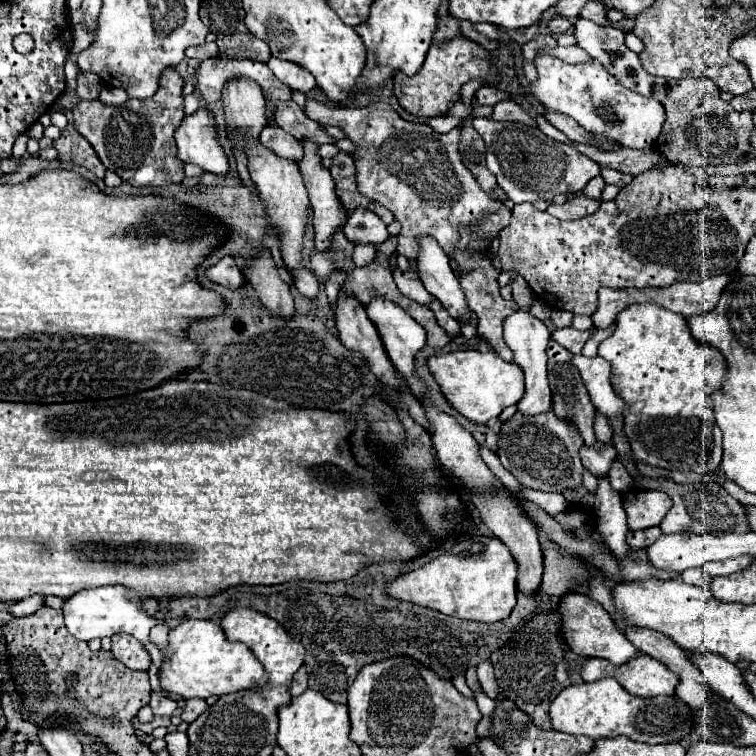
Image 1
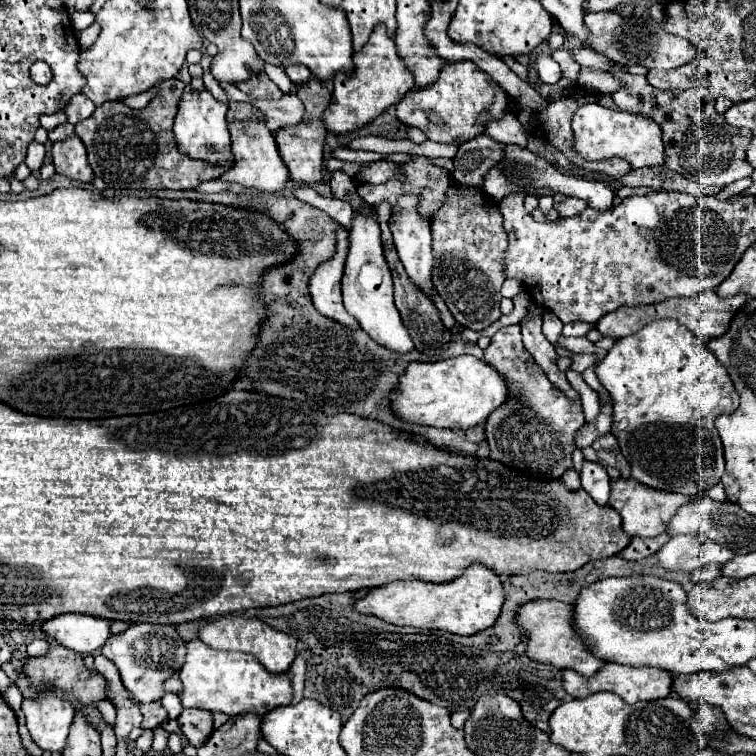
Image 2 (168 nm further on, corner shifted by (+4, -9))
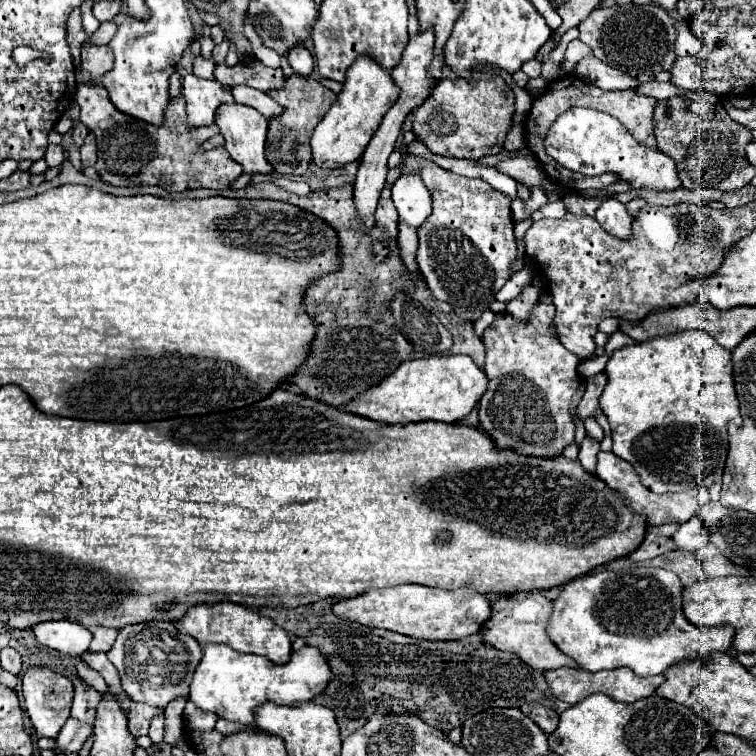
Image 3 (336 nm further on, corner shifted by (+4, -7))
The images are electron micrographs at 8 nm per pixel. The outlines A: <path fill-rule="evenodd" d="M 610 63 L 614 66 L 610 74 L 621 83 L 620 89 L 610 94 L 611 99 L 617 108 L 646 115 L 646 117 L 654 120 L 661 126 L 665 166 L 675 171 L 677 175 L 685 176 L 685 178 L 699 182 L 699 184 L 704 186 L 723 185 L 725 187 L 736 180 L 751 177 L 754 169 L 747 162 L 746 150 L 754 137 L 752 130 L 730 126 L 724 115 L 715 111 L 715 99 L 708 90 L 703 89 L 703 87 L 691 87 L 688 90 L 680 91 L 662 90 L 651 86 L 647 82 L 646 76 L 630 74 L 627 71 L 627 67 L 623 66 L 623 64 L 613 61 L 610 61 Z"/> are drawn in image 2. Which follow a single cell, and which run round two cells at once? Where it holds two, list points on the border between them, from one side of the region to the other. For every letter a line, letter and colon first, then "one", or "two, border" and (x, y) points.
A: one

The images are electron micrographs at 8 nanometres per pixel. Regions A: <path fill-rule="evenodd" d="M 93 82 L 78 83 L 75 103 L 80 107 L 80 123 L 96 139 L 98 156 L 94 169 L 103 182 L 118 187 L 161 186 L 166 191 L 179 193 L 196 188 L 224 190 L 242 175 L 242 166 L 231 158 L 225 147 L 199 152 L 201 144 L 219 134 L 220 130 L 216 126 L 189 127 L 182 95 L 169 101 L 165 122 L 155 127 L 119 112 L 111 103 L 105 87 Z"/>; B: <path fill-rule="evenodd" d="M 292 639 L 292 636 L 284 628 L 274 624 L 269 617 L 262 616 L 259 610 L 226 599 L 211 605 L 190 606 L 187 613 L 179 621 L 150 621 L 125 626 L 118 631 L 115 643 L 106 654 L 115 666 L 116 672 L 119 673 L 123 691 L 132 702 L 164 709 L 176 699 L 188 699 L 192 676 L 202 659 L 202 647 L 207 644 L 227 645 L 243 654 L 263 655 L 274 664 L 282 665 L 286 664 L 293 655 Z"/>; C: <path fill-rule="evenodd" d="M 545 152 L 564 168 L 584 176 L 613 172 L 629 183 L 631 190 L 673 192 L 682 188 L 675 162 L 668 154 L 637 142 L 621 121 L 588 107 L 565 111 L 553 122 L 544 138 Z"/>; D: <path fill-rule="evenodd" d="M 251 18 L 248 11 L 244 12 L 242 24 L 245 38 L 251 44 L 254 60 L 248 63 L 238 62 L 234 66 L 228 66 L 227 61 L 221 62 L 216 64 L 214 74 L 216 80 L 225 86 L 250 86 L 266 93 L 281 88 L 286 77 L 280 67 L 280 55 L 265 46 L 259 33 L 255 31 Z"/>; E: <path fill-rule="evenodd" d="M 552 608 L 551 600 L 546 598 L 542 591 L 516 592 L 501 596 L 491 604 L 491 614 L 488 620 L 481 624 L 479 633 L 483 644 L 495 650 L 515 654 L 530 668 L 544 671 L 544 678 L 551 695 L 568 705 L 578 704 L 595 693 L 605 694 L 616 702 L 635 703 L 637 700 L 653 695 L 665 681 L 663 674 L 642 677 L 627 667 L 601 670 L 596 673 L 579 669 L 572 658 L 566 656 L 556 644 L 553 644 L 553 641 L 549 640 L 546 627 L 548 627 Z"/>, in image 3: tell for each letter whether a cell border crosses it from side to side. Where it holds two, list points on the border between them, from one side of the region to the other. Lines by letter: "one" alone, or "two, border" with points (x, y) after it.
A: one
B: two, border (174, 622), (173, 624), (180, 631), (190, 635), (201, 647)
C: one
D: two, border (254, 59), (257, 58), (270, 67), (279, 67)
E: two, border (577, 668), (563, 666), (544, 671)

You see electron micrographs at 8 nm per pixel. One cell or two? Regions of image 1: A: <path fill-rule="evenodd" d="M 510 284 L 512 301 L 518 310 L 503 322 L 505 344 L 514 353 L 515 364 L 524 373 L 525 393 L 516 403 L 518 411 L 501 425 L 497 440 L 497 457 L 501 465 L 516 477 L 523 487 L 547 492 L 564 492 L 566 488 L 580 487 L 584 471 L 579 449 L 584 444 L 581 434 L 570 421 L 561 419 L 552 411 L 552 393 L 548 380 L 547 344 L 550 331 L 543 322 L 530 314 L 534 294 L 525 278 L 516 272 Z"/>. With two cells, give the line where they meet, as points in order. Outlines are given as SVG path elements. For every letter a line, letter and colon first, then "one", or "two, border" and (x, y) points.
A: two, border (551, 408), (549, 407), (542, 412), (532, 415), (518, 410)

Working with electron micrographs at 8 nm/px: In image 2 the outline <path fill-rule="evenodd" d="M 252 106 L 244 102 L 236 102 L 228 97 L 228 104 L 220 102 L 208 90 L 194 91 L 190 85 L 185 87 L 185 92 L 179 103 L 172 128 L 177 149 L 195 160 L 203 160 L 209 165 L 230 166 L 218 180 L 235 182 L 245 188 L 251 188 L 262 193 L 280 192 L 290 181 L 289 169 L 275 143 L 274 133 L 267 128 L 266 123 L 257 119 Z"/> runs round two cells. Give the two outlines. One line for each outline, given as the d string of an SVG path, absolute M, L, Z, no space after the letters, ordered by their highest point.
M190 85L179 103L172 128L177 149L195 160L203 160L209 165L230 166L234 161L231 140L227 129L228 104L220 102L208 90L194 91Z
M228 97L226 120L234 161L218 180L235 182L245 188L251 188L262 193L278 193L290 181L289 169L281 159L281 154L275 143L274 133L267 128L266 123L257 119L257 115L253 113L251 107L250 104L236 102Z

